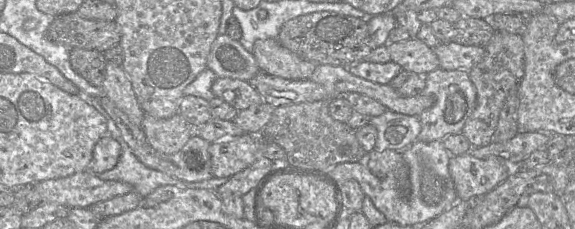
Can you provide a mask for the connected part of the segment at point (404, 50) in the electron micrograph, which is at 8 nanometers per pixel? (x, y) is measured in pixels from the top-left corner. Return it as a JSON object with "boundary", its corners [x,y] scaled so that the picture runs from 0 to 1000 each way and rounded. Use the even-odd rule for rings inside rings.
{"boundary":[[[727,166],[675,192],[680,266],[699,301],[729,328],[743,328],[763,297],[763,262],[755,223]]]}

